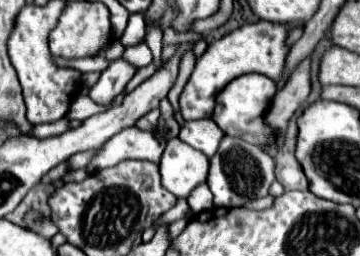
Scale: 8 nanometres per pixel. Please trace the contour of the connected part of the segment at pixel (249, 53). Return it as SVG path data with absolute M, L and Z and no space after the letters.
M259 20L255 24L245 24L245 26L237 28L235 32L227 34L221 40L211 42L209 48L205 50L205 54L201 58L197 58L195 70L179 96L179 106L181 106L183 118L185 120L211 118L217 94L237 76L257 72L257 74L265 74L265 76L273 78L275 82L279 82L285 74L287 54L291 50L287 46L287 36L289 36L289 32L283 24Z

